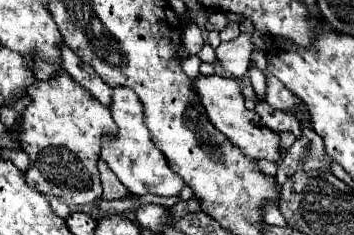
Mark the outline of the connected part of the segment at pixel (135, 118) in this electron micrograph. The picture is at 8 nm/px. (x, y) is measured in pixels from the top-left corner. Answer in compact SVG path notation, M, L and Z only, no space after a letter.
M123 86L113 88L111 116L115 120L115 124L119 126L119 134L115 138L103 140L101 158L107 162L107 166L117 174L117 178L135 196L143 196L143 194L177 196L183 188L183 180L177 174L173 174L163 152L151 142L151 136L149 136L147 128L143 126L143 106L139 106L137 94L133 94L131 90L127 90Z

